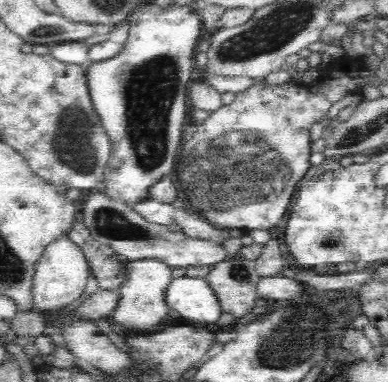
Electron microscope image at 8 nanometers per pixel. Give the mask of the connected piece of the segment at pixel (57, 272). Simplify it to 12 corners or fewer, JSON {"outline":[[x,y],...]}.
{"outline":[[66,235],[46,247],[30,288],[48,315],[78,300],[88,263]]}

